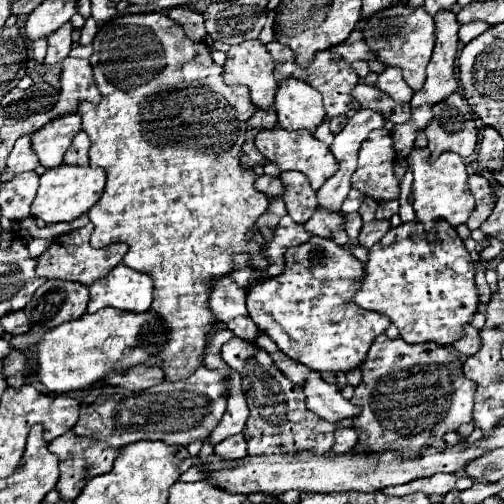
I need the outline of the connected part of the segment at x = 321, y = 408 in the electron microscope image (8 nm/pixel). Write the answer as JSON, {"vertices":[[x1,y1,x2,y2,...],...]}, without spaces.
{"vertices":[[310,372,310,378,304,384,304,394,308,410,312,410,314,414,328,422,354,418,362,410,360,406,354,406,350,400,346,400,336,384,324,382,316,372]]}

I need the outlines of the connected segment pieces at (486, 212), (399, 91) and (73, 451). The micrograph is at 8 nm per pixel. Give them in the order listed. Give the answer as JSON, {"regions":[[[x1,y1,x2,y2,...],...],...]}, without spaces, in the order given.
{"regions":[[[470,176,468,186,476,198,476,210,472,212,472,218,468,220,468,228,476,230,492,214,492,208,496,204,496,194,492,190,492,184,484,176]],[[392,66,378,74,378,88,384,90,396,102,410,102,414,96,414,90,402,78,402,70]],[[66,432,62,434,60,438,52,440,48,444,50,452,54,452,54,444,56,444,56,454,58,454,58,460,60,460,60,480,56,484,56,490,60,492,60,498,64,502,70,502,74,500,82,488,86,486,86,482,94,476,100,476,100,474,106,474,112,470,112,464,114,460,118,458,120,450,118,448,110,448,108,444,104,442,98,442,98,440,92,440,92,438,84,438,84,436,76,436,72,432]]]}

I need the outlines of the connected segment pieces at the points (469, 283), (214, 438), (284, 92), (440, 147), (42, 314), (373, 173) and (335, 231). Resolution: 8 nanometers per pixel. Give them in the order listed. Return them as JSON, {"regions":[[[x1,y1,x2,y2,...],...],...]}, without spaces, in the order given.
{"regions":[[[440,222,434,242,428,242,426,234,394,240,390,244,378,242,370,248,366,276,354,302,364,310,386,314,400,330,400,338,408,340,408,344,436,342,440,346,450,346,464,336,464,326,472,322,480,304,480,294,474,282,474,262,464,246,464,240,456,234,456,230,452,230,452,226,448,226,448,222]],[[230,370,230,386,232,388,228,394,228,410,226,410,224,418,220,420,220,424,210,434,212,444,218,444,228,436,240,434,246,426,248,404,246,404,244,390,242,390,242,376,236,370]],[[288,78,278,86,274,110,278,114,278,124,284,130,310,130,314,134,326,120,322,94,294,78]],[[454,92,444,102,438,102,432,112,434,120,424,130,432,158,448,150,468,158,478,144,478,124,466,98]],[[46,280,26,304,24,314,34,328,52,330,86,314,86,304,88,286,66,280]],[[372,130,358,156,358,168,352,176,352,188,376,202,398,200,400,182,394,178,394,146,388,130]],[[316,210,312,218,304,224,304,228,312,236,322,236,334,240,338,246,348,244,348,236,344,234,344,216,342,214,324,214,324,210]]]}

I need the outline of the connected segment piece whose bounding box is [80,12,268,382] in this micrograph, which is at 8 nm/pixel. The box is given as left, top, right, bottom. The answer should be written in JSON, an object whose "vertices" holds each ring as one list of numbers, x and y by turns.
{"vertices":[[148,12,148,14,128,14,122,18,116,18,104,26,100,26,92,46,94,46,94,54,90,58,90,66,94,72,94,82,102,94,102,102,100,104,90,104,90,102,80,104,80,116,82,116,82,130,90,136,90,142,92,142,90,144,90,166,102,168,106,172,108,180,106,180,102,198,88,210,88,218,94,224,94,234,92,234,90,242,96,248,106,248,114,242,126,242,130,246,130,250,122,262,128,268,144,272,154,280,152,312,162,320,164,328,168,330,168,338,166,338,166,344,154,354,154,360,150,364,160,366,166,374,166,380,170,380,170,382,186,380,200,366,208,336,214,332,214,326,218,322,218,318,214,316,214,312,208,306,208,298,210,298,208,290,212,290,212,282,216,278,232,274,232,270,234,270,232,256,240,254,240,252,250,254,250,266,260,270,262,274,268,268,268,258,262,254,264,240,262,240,260,232,254,230,256,220,268,210,268,198,266,198,266,194,256,190,256,186,254,186,256,174,250,174,250,170,244,170,240,166,240,148,242,148,244,136,246,136,246,122,256,112,256,106,252,106,250,94,238,94,238,86,228,86,224,82,224,70,210,58,206,44,192,42,190,38,186,38,182,26,174,24,166,14]]}

